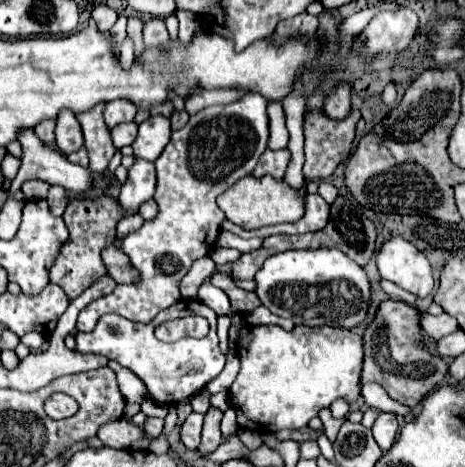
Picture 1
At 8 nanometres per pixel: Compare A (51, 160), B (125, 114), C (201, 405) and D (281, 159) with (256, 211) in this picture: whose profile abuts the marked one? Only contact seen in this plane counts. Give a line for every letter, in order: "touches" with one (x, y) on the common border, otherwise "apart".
A: apart
B: apart
C: apart
D: touches (266, 176)

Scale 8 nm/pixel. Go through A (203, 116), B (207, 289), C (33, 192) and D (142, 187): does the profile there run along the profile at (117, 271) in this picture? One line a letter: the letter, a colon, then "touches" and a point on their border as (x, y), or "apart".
A: touches (132, 266)
B: apart
C: apart
D: apart

